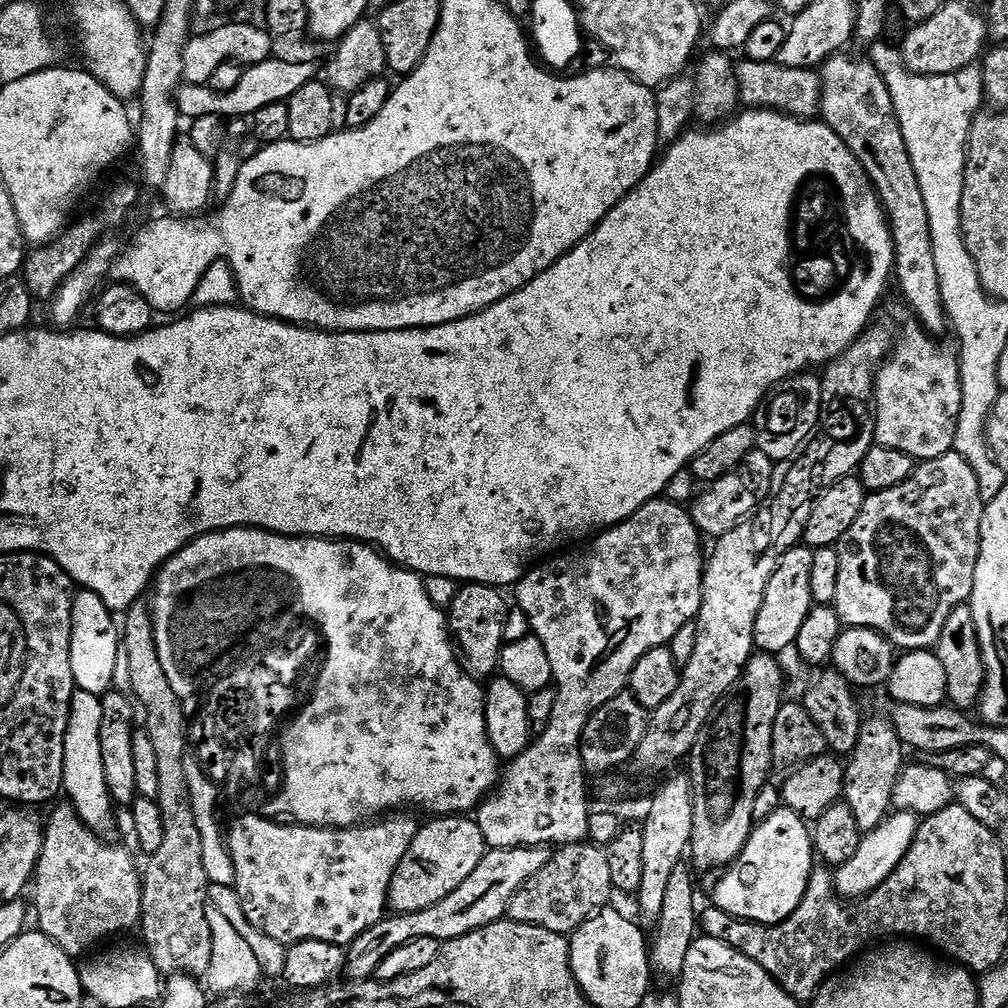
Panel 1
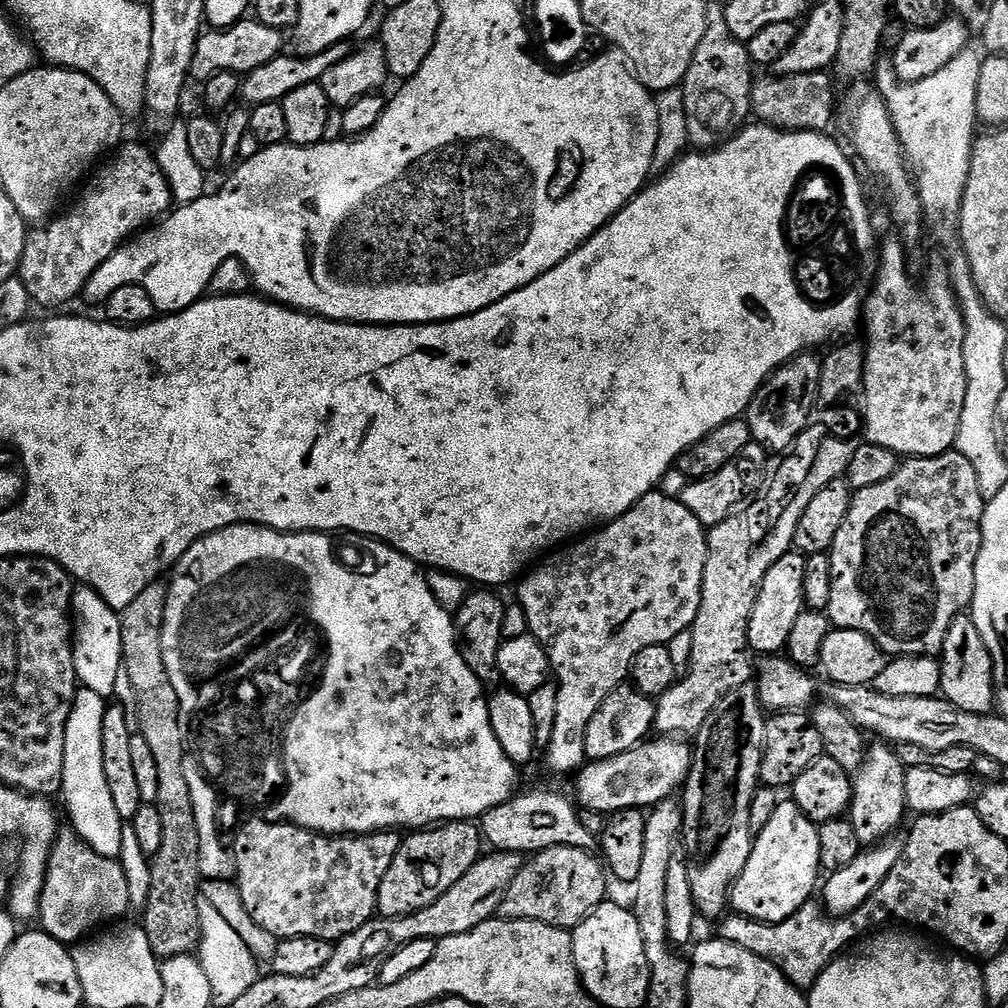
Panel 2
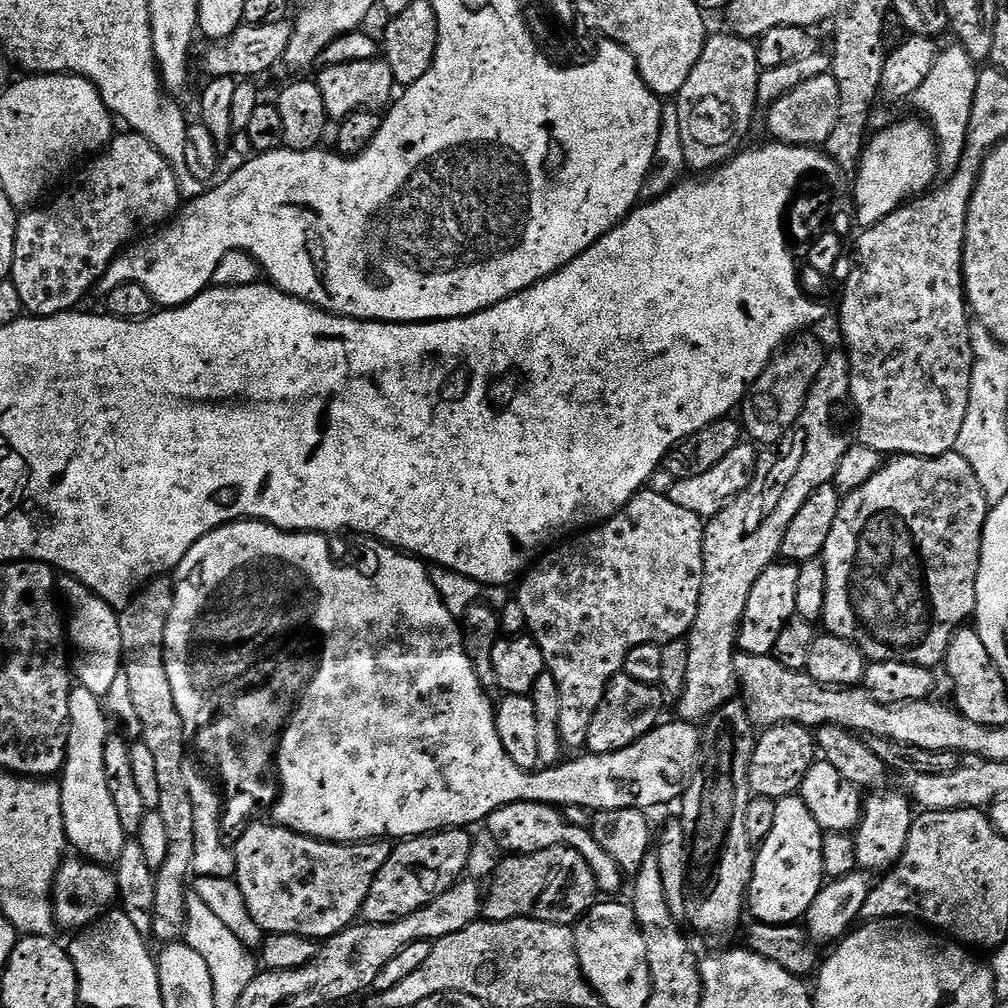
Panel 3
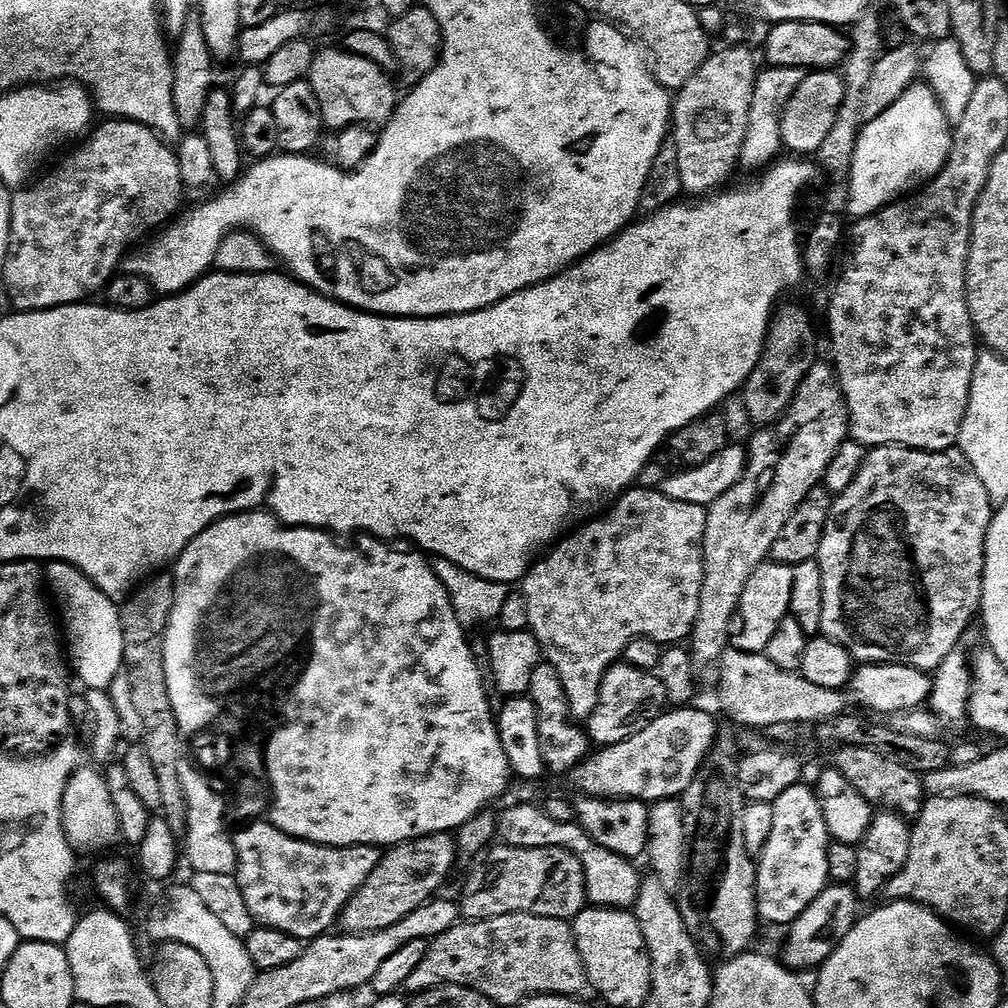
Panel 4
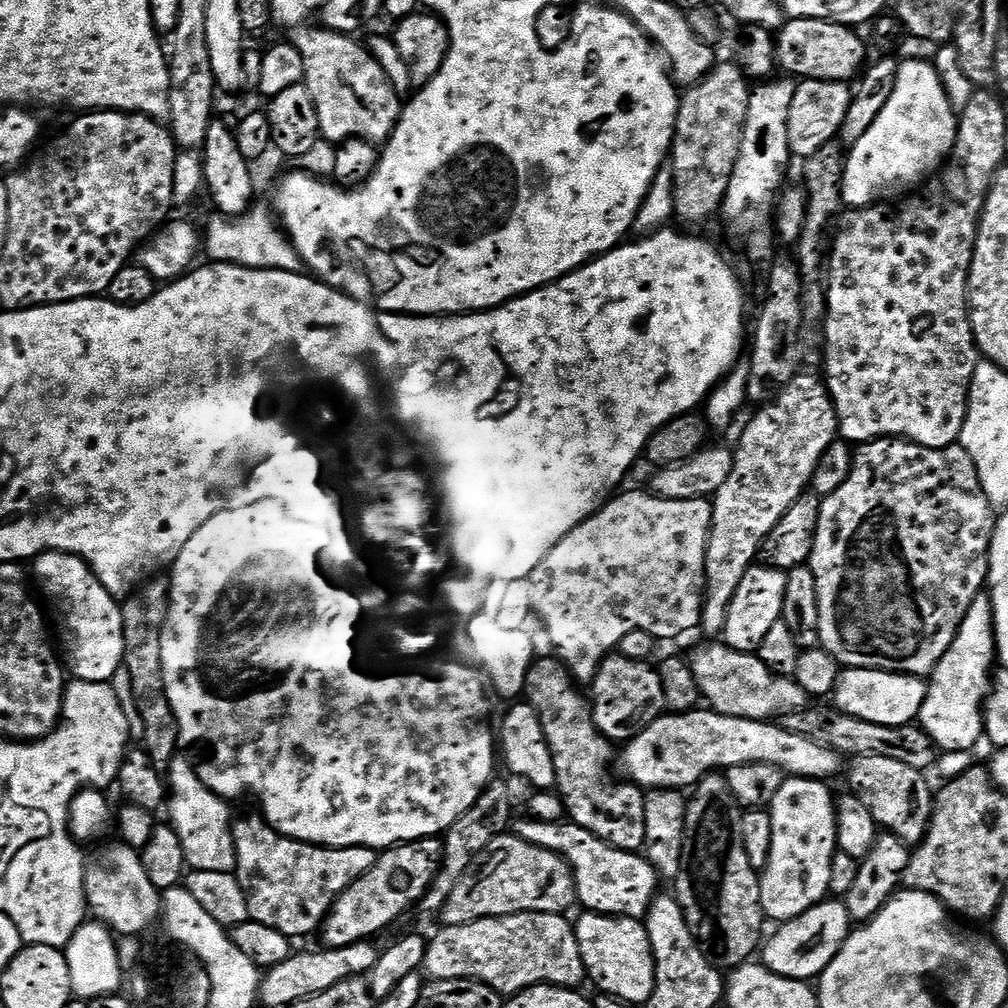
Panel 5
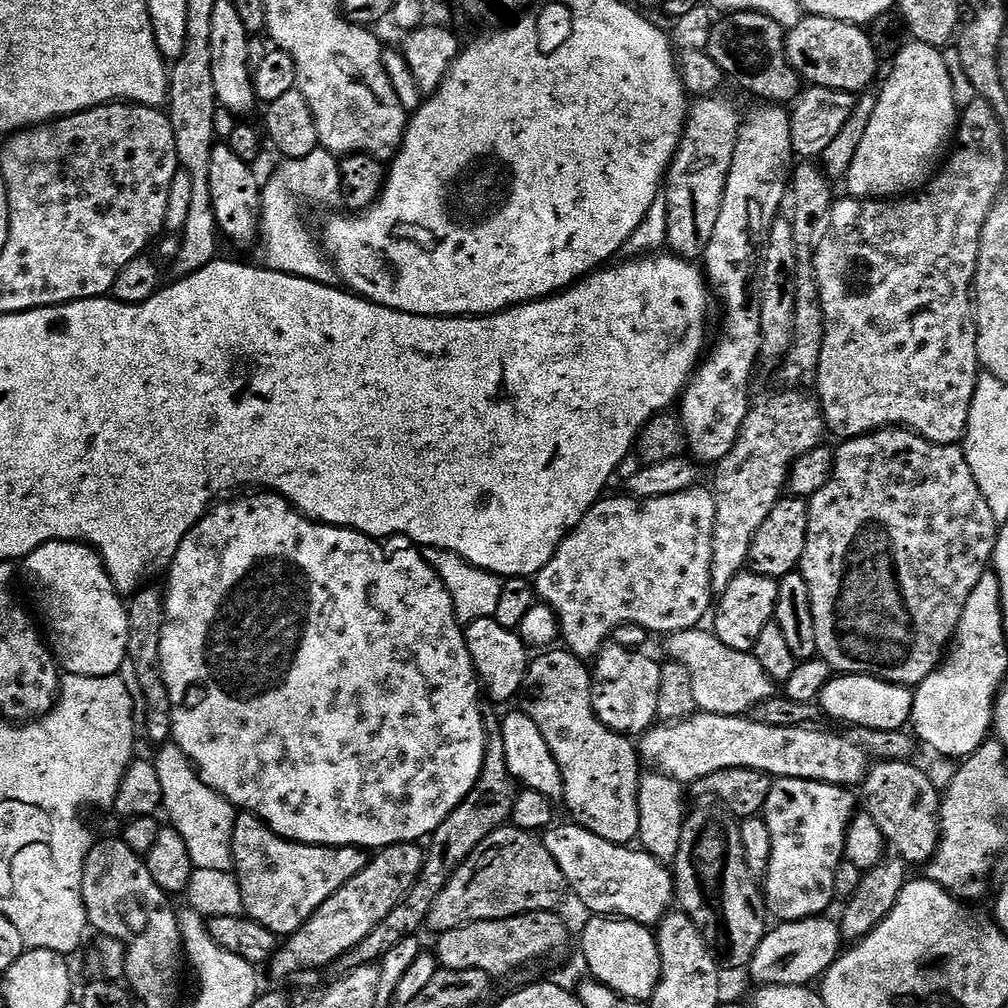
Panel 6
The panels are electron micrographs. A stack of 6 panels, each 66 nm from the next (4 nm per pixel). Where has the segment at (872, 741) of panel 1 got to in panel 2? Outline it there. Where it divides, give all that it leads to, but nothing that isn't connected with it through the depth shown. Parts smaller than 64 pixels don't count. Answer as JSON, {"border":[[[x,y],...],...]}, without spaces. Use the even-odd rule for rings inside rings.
{"border":[[[876,742],[866,752],[864,765],[852,776],[852,805],[846,819],[854,826],[861,846],[879,846],[897,835],[904,816],[906,802],[906,769],[898,758],[895,747],[887,742]]]}

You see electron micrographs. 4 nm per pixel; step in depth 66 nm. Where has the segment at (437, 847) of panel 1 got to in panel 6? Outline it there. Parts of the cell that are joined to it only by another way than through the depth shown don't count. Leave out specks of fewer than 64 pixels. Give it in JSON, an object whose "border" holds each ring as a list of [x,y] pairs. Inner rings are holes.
{"border":[[[416,842],[379,849],[369,859],[367,868],[350,878],[346,886],[330,894],[330,898],[314,910],[311,918],[277,947],[270,961],[273,978],[284,980],[287,976],[299,977],[306,972],[328,968],[331,964],[333,967],[347,952],[354,950],[354,946],[358,946],[358,942],[362,942],[362,938],[366,938],[366,934],[370,934],[370,930],[374,930],[394,906],[407,898],[424,868],[425,859],[425,849]]]}

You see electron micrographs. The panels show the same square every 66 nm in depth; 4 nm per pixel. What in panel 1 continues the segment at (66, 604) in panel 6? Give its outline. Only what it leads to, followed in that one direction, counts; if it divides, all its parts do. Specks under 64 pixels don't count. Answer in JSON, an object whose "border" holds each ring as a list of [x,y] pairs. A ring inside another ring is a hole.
{"border":[[[87,590],[77,591],[72,615],[72,641],[70,642],[70,670],[74,670],[77,689],[101,697],[112,688],[114,666],[122,650],[122,628],[117,617],[98,598]]]}

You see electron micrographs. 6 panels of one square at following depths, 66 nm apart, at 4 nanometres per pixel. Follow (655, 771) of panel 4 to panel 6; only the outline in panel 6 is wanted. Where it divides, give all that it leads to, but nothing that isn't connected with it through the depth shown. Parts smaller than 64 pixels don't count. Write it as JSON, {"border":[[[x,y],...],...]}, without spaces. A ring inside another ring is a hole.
{"border":[[[700,712],[686,720],[660,722],[649,728],[639,737],[638,755],[649,769],[674,778],[685,786],[695,785],[697,780],[727,768],[749,768],[785,780],[817,780],[823,784],[841,786],[863,785],[870,767],[870,757],[862,745],[856,743],[851,735],[839,736],[836,732],[819,732],[818,729],[816,726],[779,728],[760,724],[747,715],[715,716],[709,712]]]}

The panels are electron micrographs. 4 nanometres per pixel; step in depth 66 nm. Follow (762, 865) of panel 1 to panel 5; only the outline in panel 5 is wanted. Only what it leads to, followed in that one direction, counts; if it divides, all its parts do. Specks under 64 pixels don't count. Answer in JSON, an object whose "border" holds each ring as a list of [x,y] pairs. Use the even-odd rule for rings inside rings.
{"border":[[[806,776],[785,779],[782,790],[770,805],[774,838],[770,858],[759,873],[760,901],[769,921],[798,918],[829,895],[830,862],[838,851],[836,843],[836,800],[829,785]]]}

